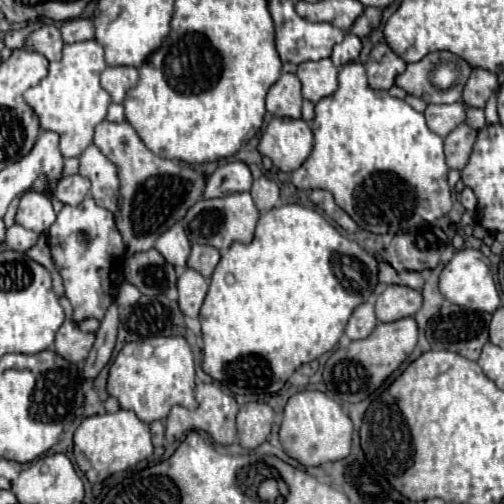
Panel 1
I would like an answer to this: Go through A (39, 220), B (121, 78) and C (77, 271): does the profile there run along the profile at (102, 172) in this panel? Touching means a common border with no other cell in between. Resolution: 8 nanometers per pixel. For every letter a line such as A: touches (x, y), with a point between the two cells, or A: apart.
A: apart
B: apart
C: touches (100, 205)

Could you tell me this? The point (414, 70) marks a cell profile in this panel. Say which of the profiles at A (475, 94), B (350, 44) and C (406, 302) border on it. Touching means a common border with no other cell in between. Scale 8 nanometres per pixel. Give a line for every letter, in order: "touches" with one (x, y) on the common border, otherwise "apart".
A: touches (464, 84)
B: apart
C: apart

